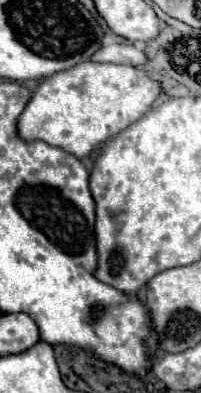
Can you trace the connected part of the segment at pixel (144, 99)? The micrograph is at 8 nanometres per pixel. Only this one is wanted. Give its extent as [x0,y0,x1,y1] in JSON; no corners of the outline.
[18,61,160,159]

